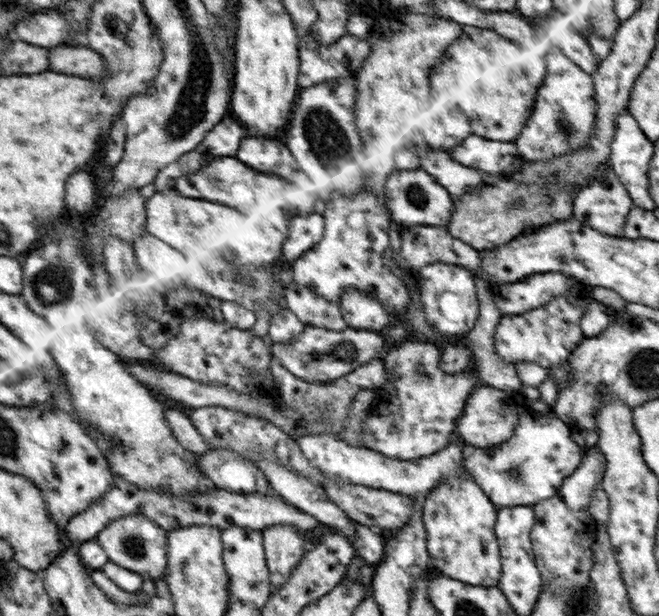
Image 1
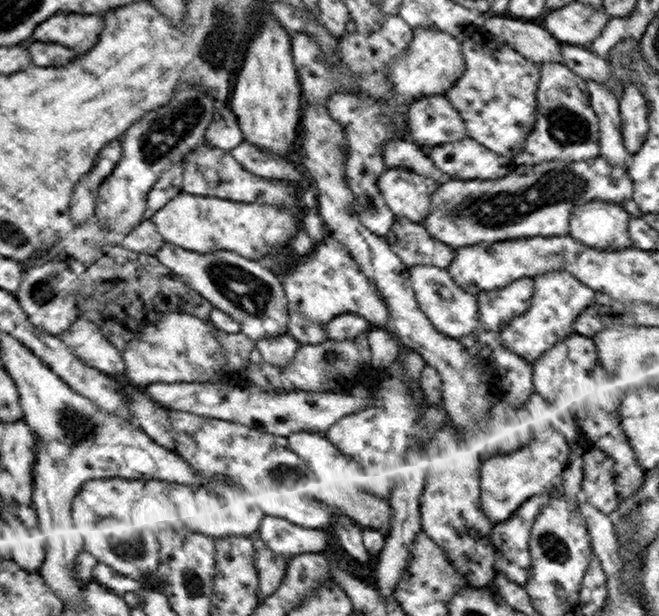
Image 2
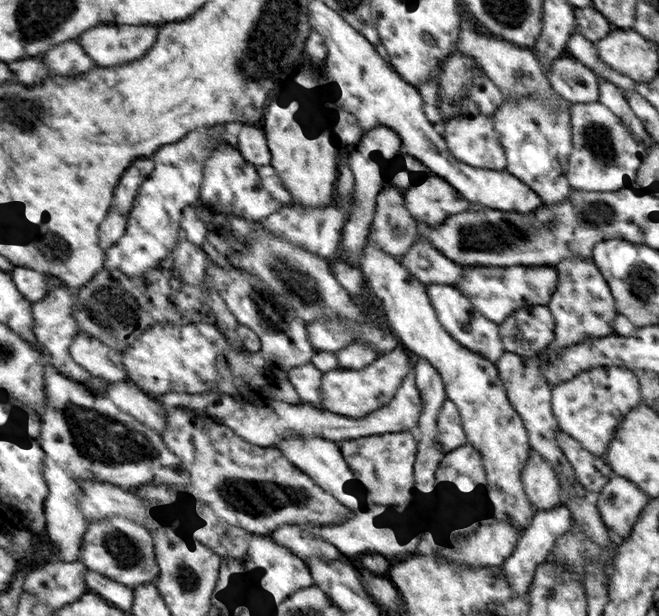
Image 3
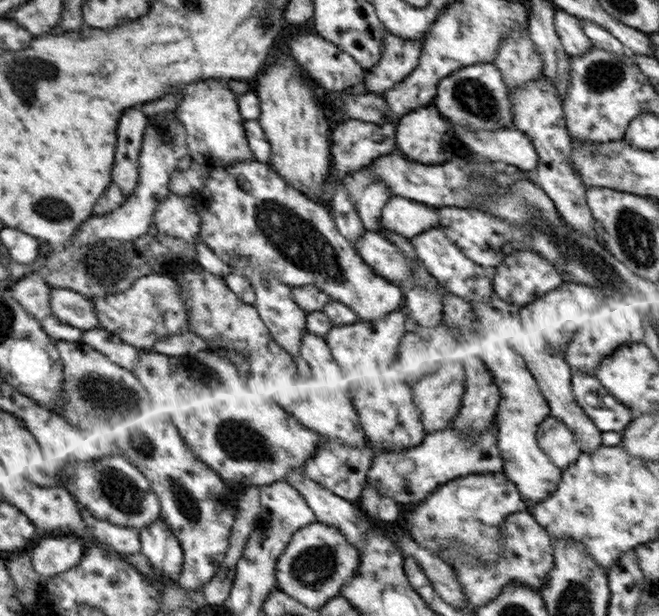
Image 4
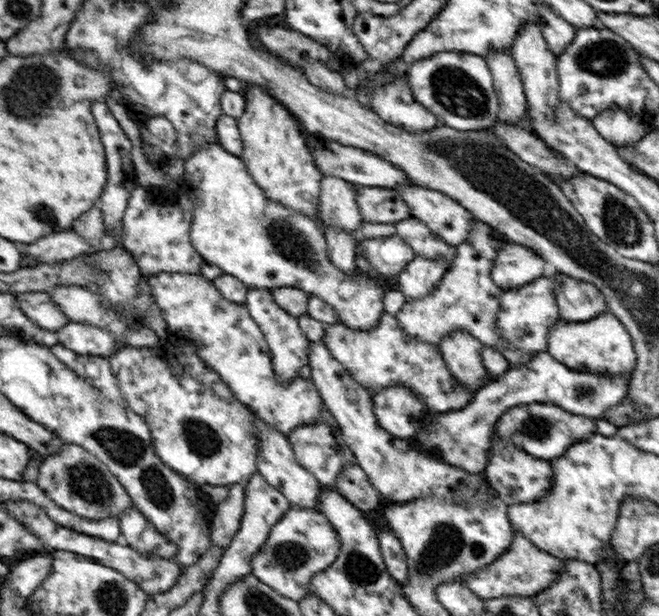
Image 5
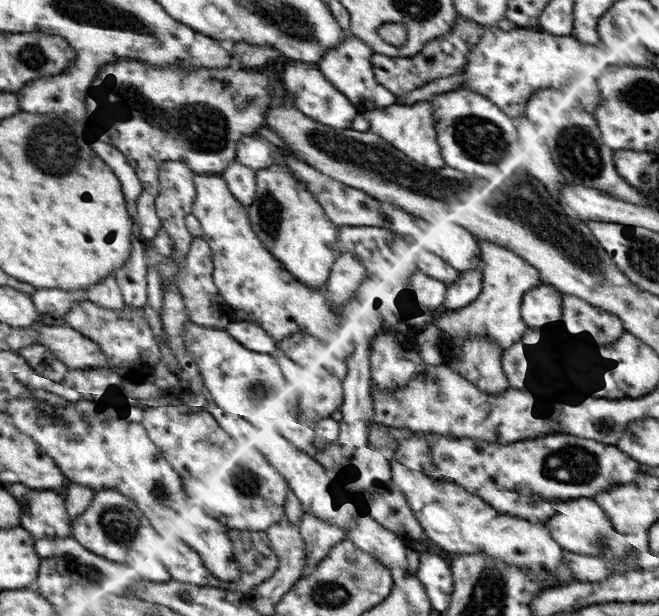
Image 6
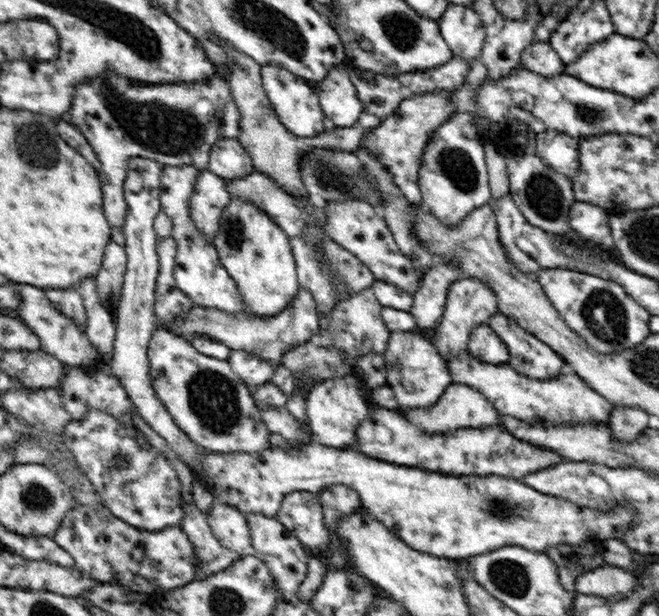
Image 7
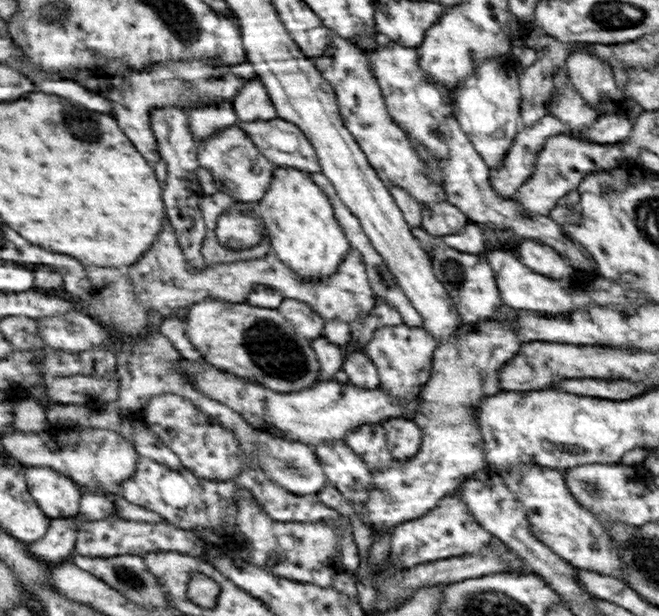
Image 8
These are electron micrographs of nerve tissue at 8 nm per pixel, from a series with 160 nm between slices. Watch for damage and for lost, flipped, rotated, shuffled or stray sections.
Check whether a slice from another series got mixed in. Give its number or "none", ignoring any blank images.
none

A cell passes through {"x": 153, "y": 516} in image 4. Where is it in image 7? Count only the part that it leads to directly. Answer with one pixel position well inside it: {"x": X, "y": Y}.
{"x": 31, "y": 499}

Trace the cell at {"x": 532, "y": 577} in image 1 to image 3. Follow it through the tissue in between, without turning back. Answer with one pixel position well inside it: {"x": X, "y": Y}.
{"x": 535, "y": 542}

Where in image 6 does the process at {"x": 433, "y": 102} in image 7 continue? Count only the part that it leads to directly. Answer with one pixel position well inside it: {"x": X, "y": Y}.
{"x": 412, "y": 130}

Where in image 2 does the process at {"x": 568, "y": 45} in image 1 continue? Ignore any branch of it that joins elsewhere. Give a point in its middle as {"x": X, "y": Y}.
{"x": 590, "y": 67}

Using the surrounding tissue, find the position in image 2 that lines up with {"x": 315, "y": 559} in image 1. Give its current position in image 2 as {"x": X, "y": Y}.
{"x": 314, "y": 562}

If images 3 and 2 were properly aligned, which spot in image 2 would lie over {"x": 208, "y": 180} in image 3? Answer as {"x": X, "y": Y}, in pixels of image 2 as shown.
{"x": 178, "y": 165}

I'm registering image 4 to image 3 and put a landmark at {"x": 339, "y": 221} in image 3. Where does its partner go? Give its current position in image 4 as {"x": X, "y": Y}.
{"x": 332, "y": 174}

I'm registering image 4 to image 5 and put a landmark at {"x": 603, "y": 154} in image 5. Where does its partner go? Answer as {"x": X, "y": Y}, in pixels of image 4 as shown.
{"x": 621, "y": 172}

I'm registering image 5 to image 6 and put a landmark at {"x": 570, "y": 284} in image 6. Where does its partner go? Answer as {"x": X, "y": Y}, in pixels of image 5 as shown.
{"x": 544, "y": 250}

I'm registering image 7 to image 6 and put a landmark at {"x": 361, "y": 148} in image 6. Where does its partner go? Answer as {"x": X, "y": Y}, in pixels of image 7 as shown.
{"x": 336, "y": 165}

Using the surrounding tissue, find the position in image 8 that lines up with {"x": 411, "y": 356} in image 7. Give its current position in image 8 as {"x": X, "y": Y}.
{"x": 466, "y": 281}

